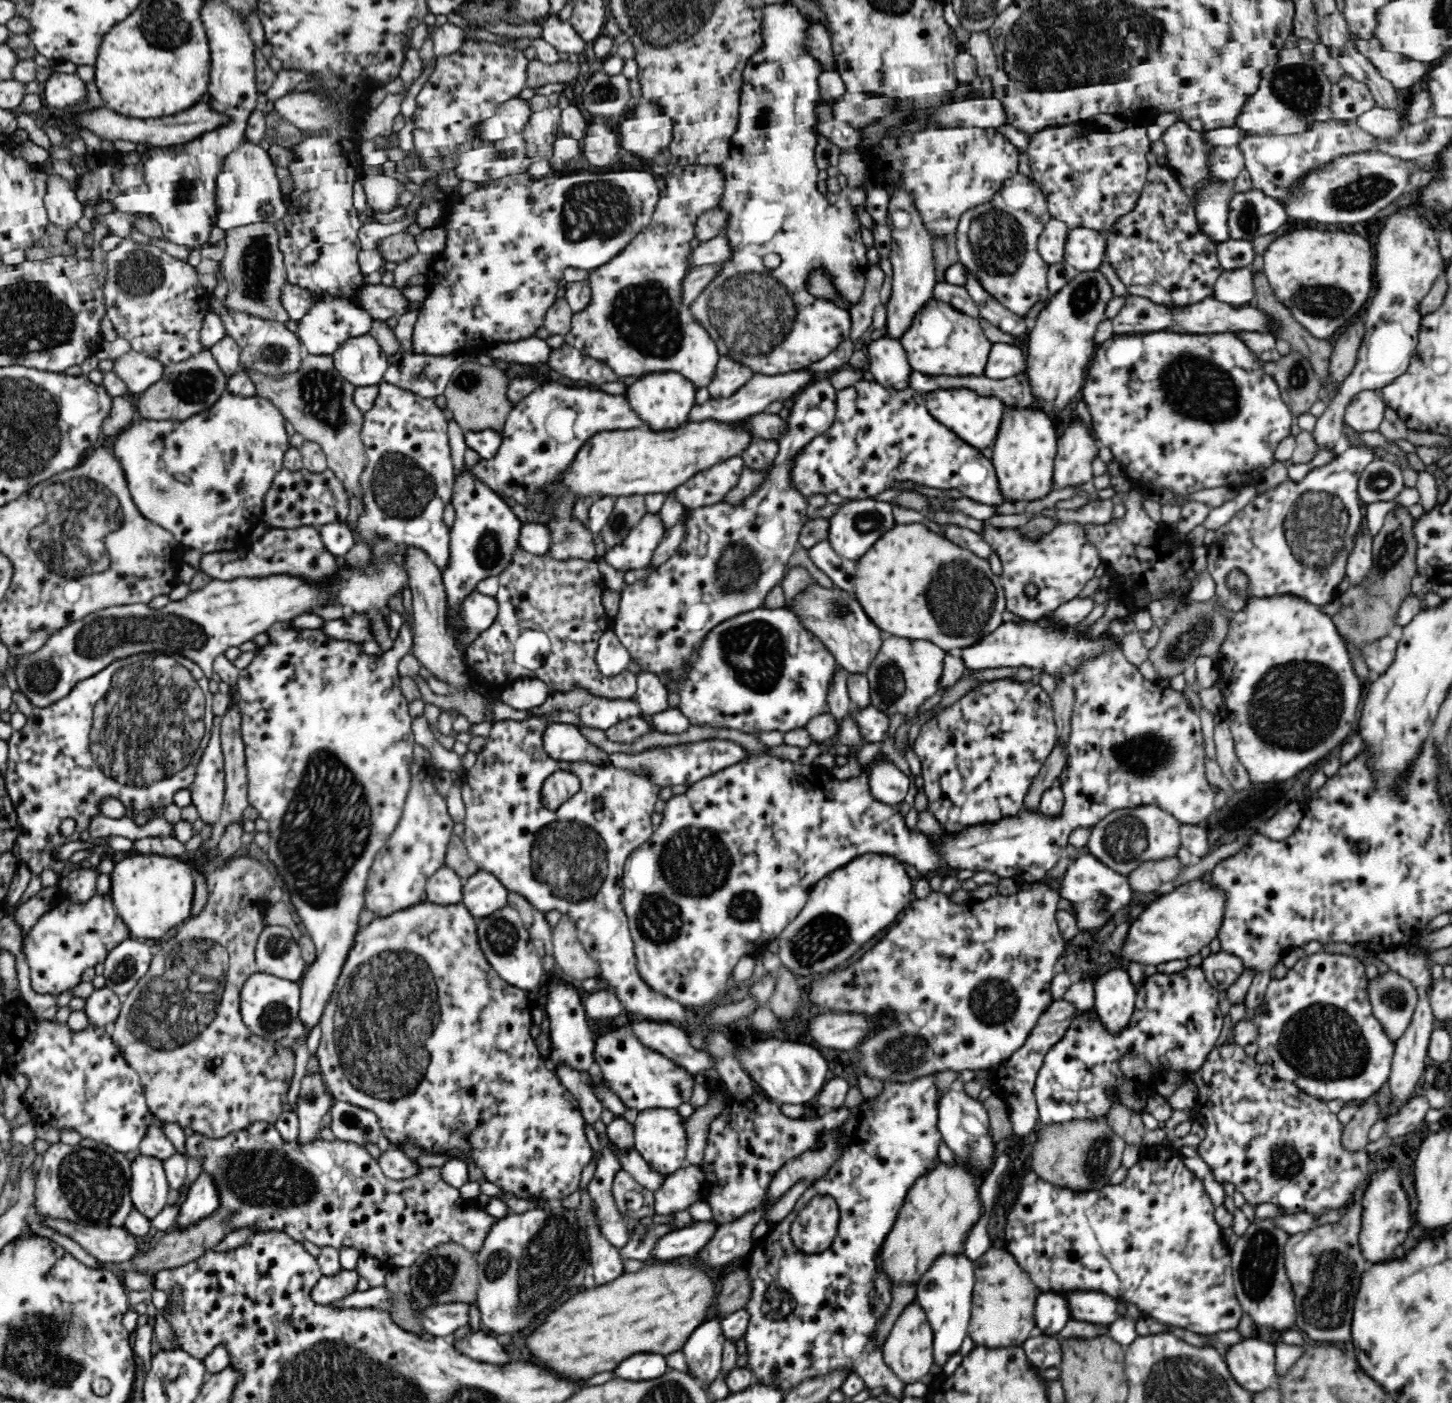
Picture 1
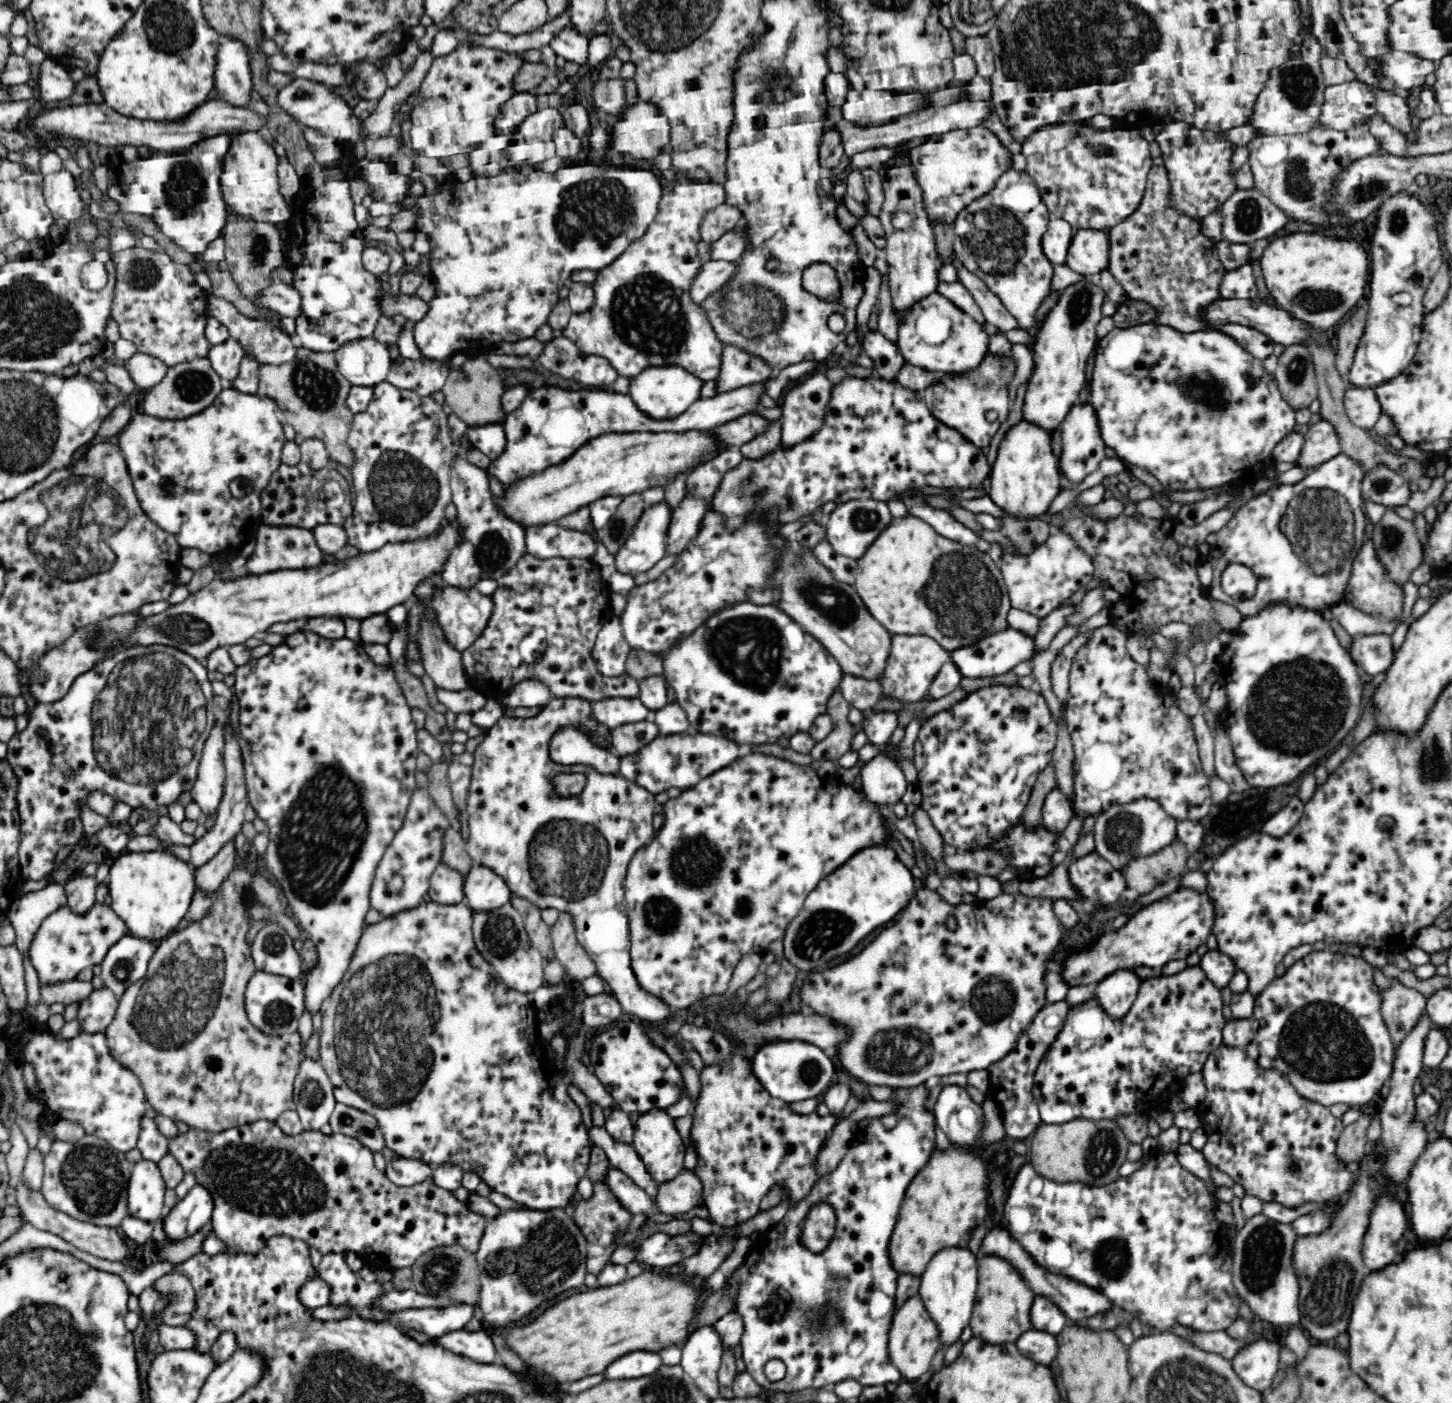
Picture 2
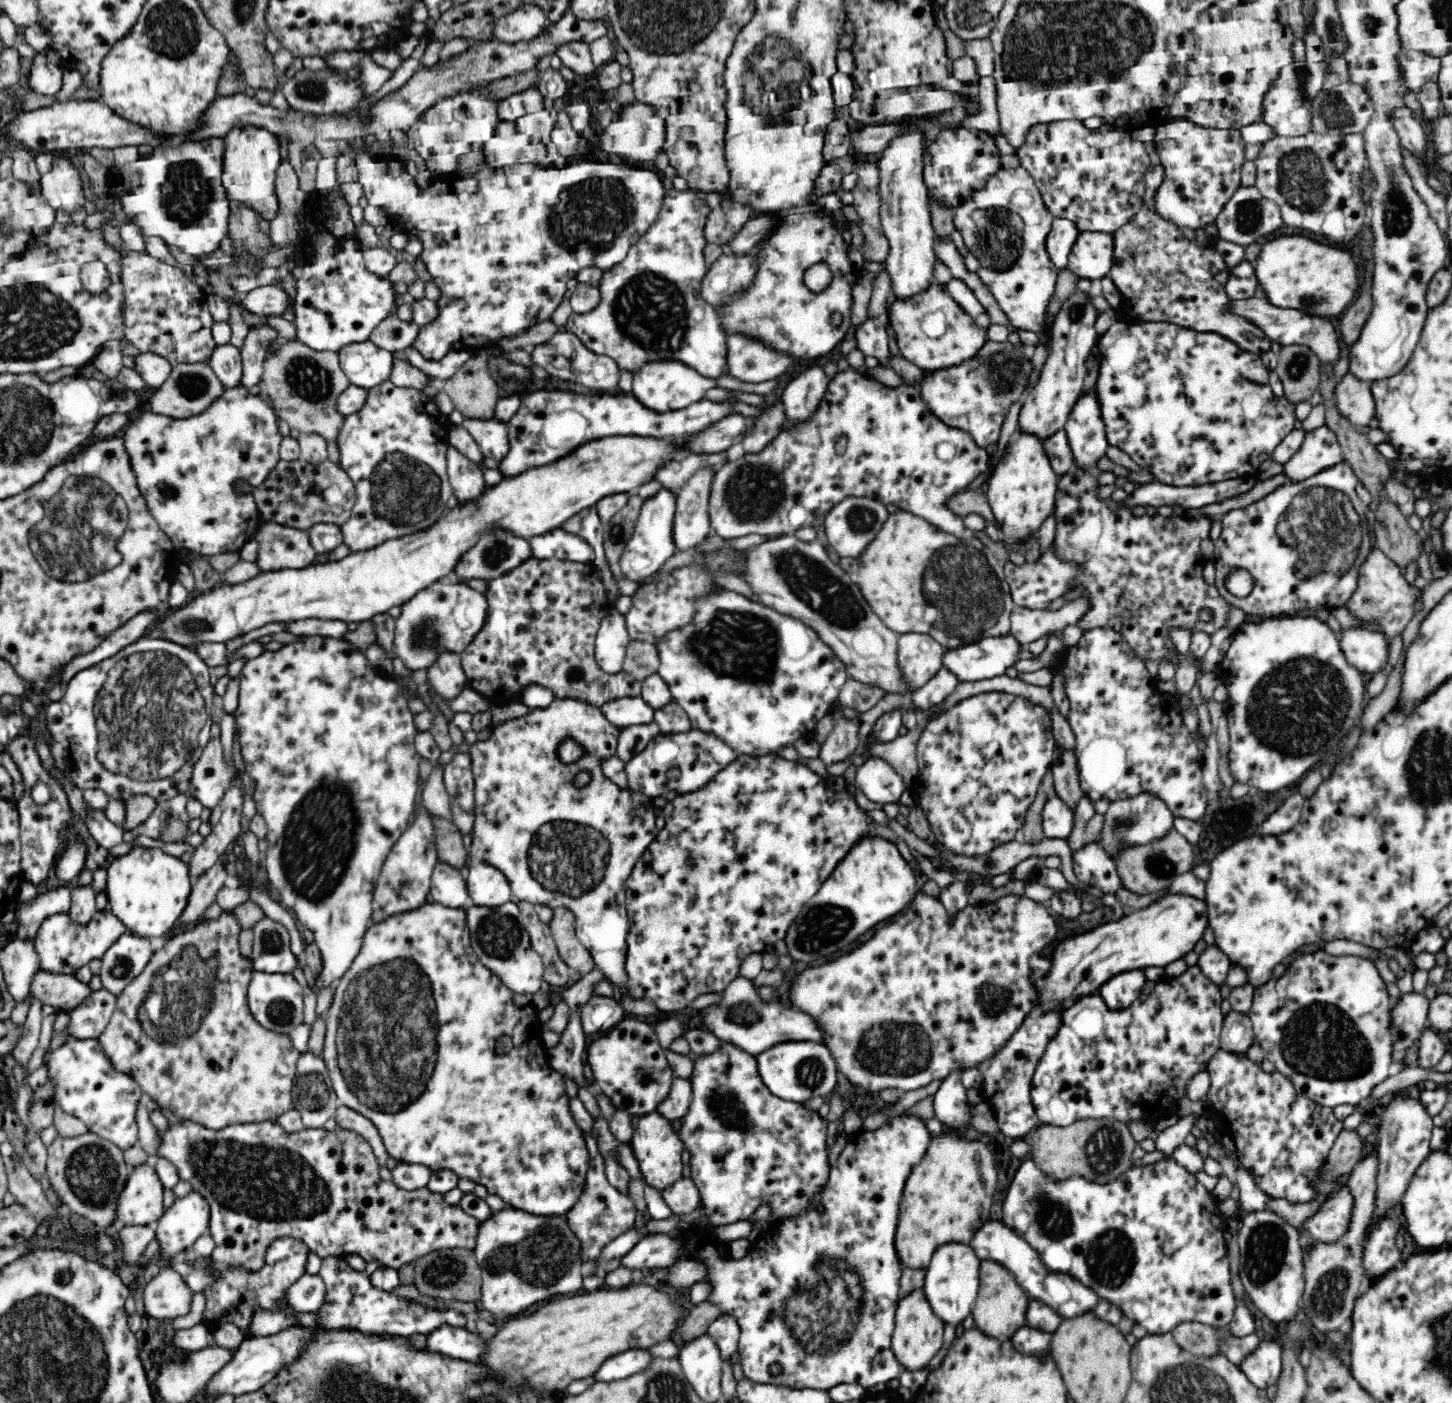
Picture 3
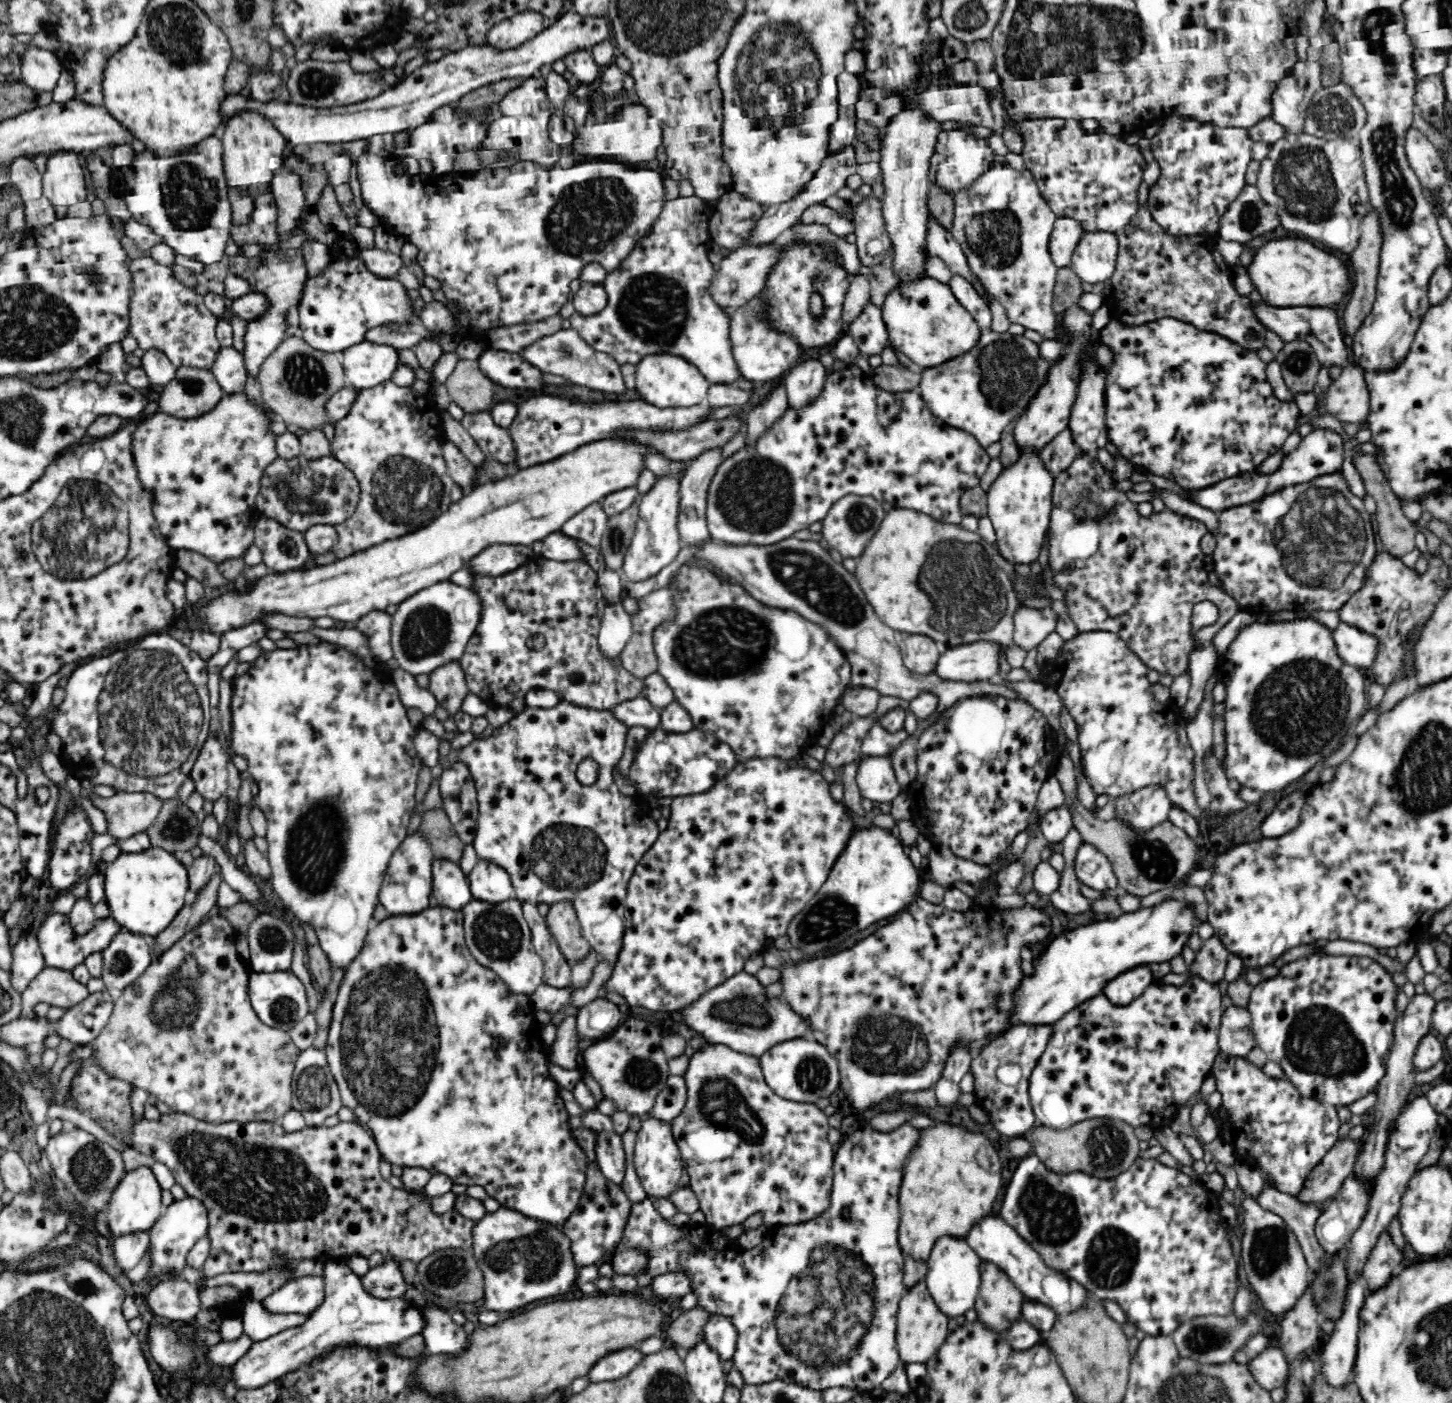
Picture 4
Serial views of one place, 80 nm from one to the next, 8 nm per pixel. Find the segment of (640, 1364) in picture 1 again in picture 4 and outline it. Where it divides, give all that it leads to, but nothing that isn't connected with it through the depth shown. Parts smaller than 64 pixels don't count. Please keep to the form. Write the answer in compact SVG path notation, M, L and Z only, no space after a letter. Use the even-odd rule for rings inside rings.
M628 1348L628 1350L620 1350L620 1352L612 1352L608 1356L604 1356L598 1364L594 1364L594 1368L590 1370L590 1380L592 1382L604 1382L604 1380L618 1380L626 1374L630 1374L644 1358L642 1352Z

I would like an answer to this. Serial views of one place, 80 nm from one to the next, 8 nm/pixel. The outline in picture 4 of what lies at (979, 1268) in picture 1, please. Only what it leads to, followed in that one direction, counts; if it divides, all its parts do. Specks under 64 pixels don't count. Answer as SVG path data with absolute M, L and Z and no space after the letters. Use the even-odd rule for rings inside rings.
M983 1260L980 1271L981 1286L974 1306L977 1321L1005 1335L1014 1323L1023 1319L1022 1308L1026 1296L993 1262Z

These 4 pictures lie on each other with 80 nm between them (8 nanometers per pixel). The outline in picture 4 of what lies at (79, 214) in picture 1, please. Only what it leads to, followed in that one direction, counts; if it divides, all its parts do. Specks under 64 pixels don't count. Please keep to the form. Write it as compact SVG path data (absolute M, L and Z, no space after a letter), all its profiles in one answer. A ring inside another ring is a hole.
M74 152L50 154L42 184L43 195L54 206L74 206L88 199L84 170Z

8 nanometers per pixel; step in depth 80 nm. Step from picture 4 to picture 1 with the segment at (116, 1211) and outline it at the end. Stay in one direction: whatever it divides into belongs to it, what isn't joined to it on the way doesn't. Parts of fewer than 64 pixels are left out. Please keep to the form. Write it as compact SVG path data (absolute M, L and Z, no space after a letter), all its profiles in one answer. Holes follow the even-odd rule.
M137 1151L131 1160L130 1197L134 1208L151 1220L167 1206L170 1192L163 1160Z

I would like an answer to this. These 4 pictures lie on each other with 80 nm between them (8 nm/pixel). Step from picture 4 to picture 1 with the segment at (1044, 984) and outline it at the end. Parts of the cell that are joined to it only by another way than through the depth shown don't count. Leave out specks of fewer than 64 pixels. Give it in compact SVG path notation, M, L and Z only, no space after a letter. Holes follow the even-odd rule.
M1211 877L1194 878L1180 886L1176 886L1172 892L1160 895L1151 903L1129 928L1120 957L1129 962L1144 962L1144 964L1162 964L1170 960L1187 960L1198 954L1204 946L1208 946L1214 938L1217 938L1222 926L1227 909L1227 894L1215 887Z

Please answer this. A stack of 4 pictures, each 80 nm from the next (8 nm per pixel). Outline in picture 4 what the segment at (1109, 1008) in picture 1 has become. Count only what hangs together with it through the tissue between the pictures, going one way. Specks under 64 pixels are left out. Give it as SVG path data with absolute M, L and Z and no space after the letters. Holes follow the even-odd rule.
M1138 965L1110 980L1101 994L1106 995L1114 1005L1127 1005L1136 1000L1153 982L1149 967Z

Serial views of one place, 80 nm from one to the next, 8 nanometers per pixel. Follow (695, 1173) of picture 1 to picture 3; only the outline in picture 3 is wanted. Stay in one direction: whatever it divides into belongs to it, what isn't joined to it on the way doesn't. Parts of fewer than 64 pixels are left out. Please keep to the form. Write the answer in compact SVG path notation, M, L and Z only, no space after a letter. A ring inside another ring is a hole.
M691 1177L680 1178L662 1190L661 1196L673 1215L689 1214L701 1208L700 1191Z

